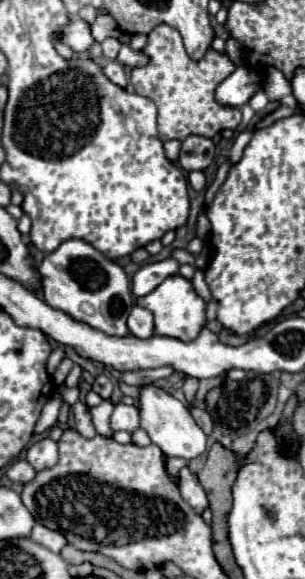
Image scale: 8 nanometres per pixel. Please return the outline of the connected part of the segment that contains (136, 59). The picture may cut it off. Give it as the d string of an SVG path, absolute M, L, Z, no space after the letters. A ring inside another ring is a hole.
M121 46L121 52L119 52L117 60L131 70L137 68L137 66L145 66L145 62L149 62L149 58L145 58L145 54L141 54L139 50L133 50L129 46Z

